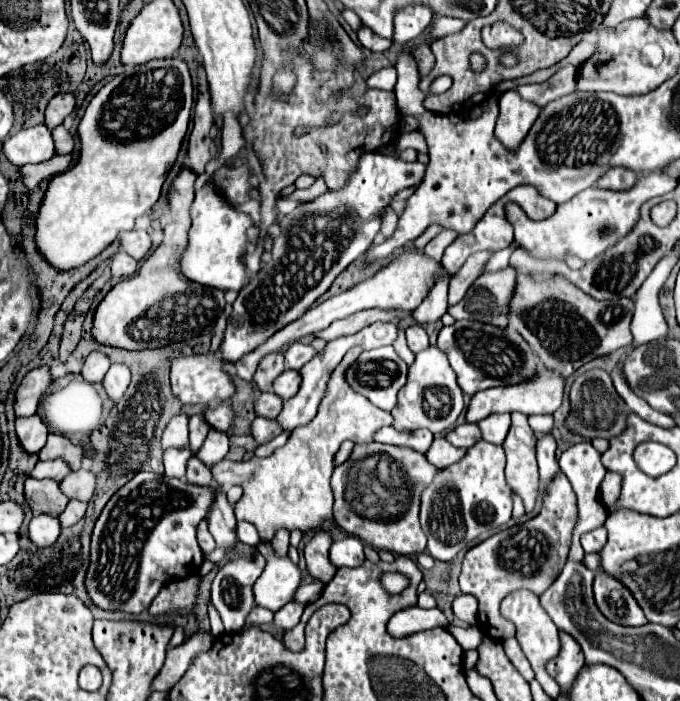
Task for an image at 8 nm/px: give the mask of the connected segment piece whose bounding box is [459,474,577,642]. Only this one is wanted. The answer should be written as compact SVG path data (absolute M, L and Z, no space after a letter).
M559 474L549 482L543 494L543 508L535 518L511 526L467 550L459 584L463 594L473 594L479 600L477 624L483 634L499 642L515 634L515 626L509 620L505 620L499 612L501 600L509 592L519 588L527 588L539 596L539 592L545 592L555 582L555 578L563 570L569 552L575 520L575 494L571 492L569 480L563 474Z

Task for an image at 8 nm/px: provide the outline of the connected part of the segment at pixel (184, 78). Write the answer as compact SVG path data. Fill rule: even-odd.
M179 58L151 60L133 68L131 74L119 74L93 96L77 126L81 140L79 160L67 172L49 180L35 218L35 246L57 272L69 272L71 268L79 268L93 260L121 230L133 230L135 220L151 210L161 196L167 172L177 160L181 142L189 128L191 108L193 84L187 64Z

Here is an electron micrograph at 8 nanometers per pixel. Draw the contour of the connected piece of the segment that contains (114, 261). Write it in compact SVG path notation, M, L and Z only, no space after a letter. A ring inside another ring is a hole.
M117 252L111 258L111 274L117 278L125 278L125 276L133 276L137 272L137 262L127 256L125 252Z

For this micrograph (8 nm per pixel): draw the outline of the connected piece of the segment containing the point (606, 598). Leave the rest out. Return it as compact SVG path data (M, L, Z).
M603 570L595 574L593 592L595 592L595 602L599 610L611 622L617 622L623 626L641 626L647 622L647 618L643 616L643 610L639 608L631 592L627 592L627 588L619 584L619 580L607 576Z

